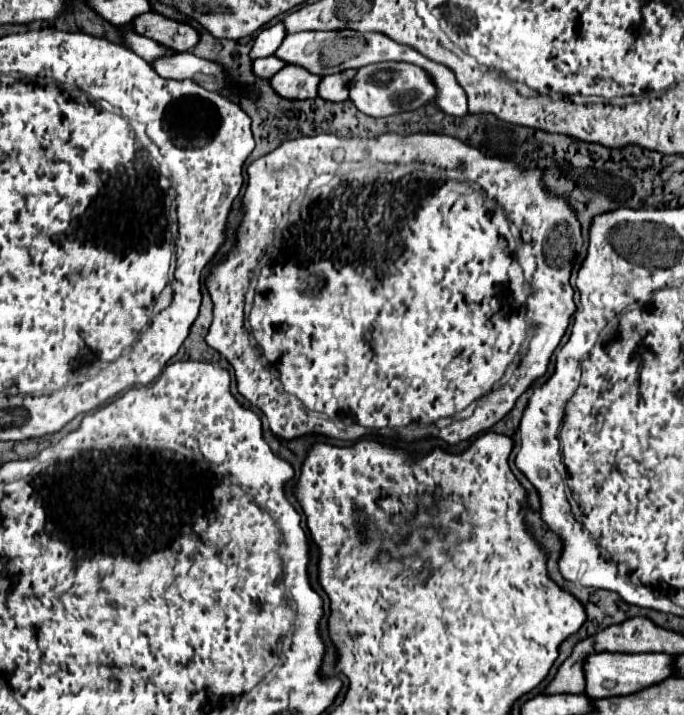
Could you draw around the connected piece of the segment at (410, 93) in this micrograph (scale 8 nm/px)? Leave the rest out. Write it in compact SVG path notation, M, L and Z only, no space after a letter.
M380 62L380 64L370 64L360 70L356 70L352 84L348 84L348 98L356 108L372 118L382 118L406 110L416 110L430 102L436 94L436 88L430 80L430 76L412 64L402 64L402 62Z

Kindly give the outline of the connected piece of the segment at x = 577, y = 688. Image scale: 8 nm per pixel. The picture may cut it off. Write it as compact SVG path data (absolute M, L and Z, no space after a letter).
M562 662L556 676L550 680L542 694L582 694L582 692L584 692L582 662Z

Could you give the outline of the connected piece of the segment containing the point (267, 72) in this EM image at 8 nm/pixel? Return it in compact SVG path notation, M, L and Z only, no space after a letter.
M268 56L268 58L258 58L252 62L252 72L262 78L262 80L268 80L272 78L282 66L286 66L282 60L274 58L274 56Z

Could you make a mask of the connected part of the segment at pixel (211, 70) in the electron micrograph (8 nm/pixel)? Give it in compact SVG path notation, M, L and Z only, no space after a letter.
M192 52L164 56L164 60L156 60L156 64L152 66L156 68L158 76L170 78L170 80L188 78L212 92L220 92L220 88L224 88L224 70L210 60L194 56Z

